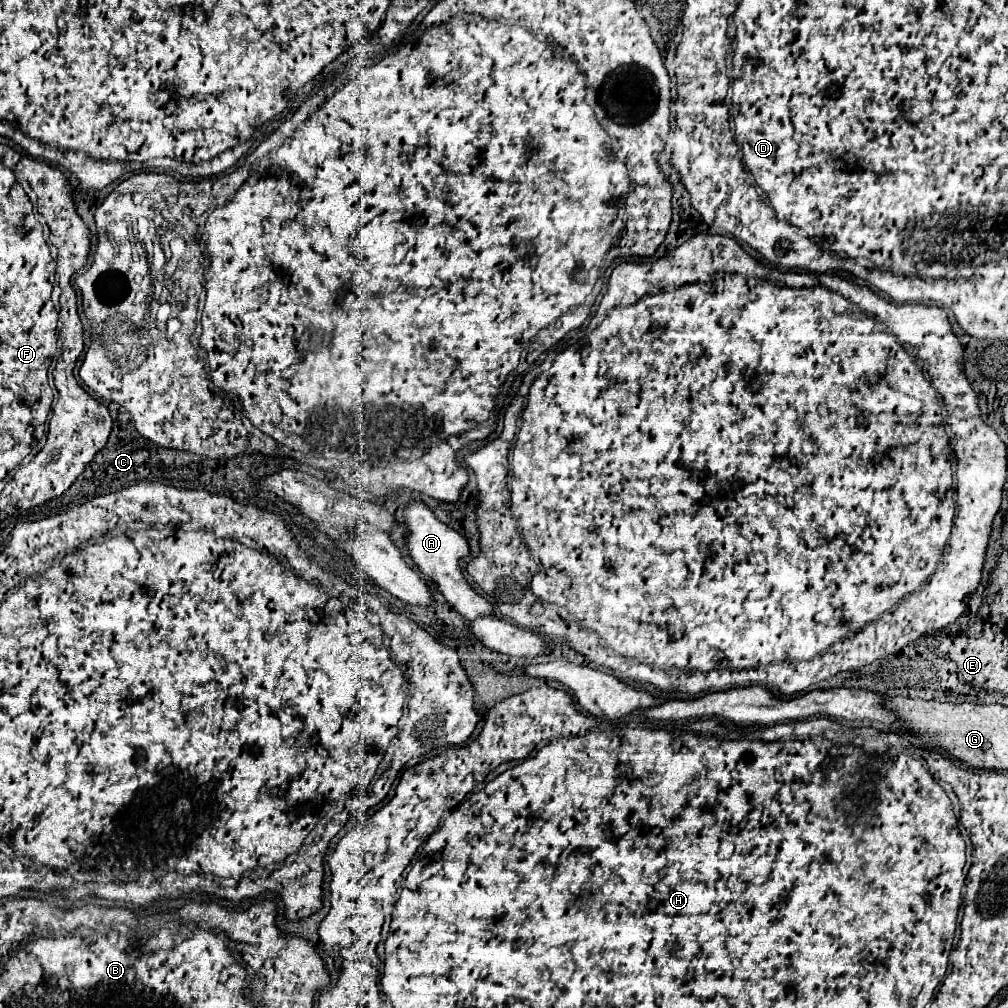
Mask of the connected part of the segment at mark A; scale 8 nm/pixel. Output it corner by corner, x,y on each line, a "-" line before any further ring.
411,502
405,508
405,528
409,530
409,538
407,538
407,548
409,554
413,558
413,562
419,566
419,570
433,578
433,582
437,584
439,592
445,596
445,600
465,618
465,620
475,620
479,616
491,616
491,604
479,596
477,592
473,592
473,588
469,586
469,582
463,578
463,570
461,570
461,560
467,558
471,554
469,550
469,542
455,530
451,530
449,526
445,526
443,522
439,522
433,512
423,504
423,502

